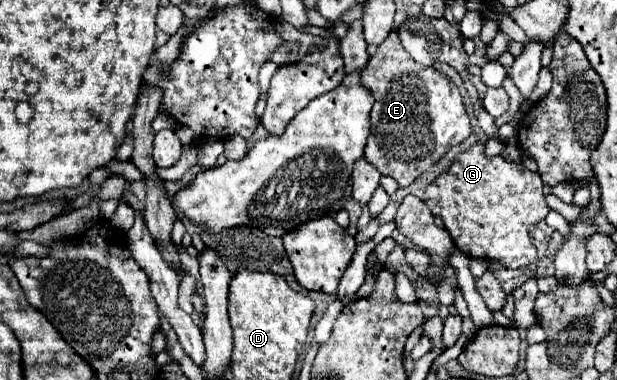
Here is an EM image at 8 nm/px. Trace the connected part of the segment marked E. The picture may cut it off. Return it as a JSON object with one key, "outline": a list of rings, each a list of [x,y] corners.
{"outline":[[[392,30],[390,36],[378,46],[378,52],[370,58],[366,70],[360,74],[360,84],[374,96],[372,130],[364,158],[372,166],[376,166],[380,174],[392,176],[398,186],[408,186],[410,182],[414,182],[420,174],[430,170],[452,146],[466,140],[472,132],[470,118],[466,114],[460,92],[454,88],[454,84],[446,78],[444,72],[410,58],[410,54],[402,46],[398,30]]]}

